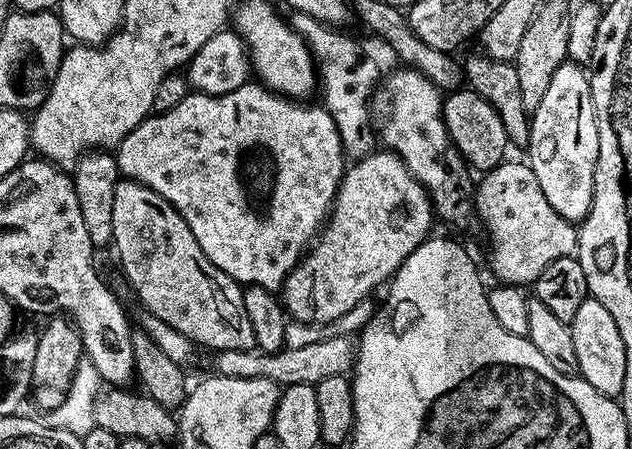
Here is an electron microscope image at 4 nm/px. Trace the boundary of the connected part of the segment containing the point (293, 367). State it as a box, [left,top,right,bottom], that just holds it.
[214,335,356,388]

